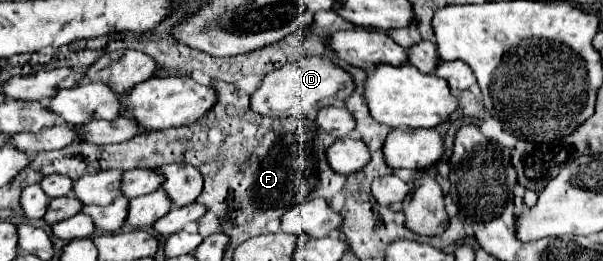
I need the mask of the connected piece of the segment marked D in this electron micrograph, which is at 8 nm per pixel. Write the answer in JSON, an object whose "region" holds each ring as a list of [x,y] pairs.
{"region":[[[302,57],[300,61],[288,63],[266,75],[262,85],[252,93],[252,109],[270,117],[294,117],[312,119],[316,115],[320,101],[326,99],[346,99],[354,91],[354,79],[348,71],[334,65],[328,57]]]}

